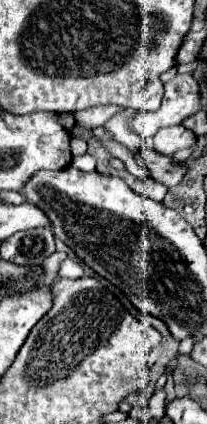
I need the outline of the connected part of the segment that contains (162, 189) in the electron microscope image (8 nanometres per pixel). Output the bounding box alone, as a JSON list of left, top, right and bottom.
[137,178,167,202]

